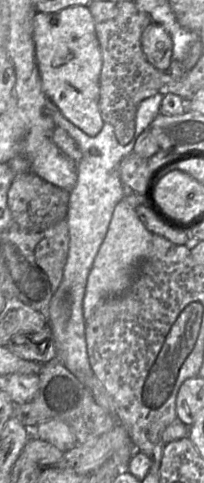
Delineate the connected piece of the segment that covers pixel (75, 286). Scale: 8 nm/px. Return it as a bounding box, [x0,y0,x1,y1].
[48,93,164,384]

